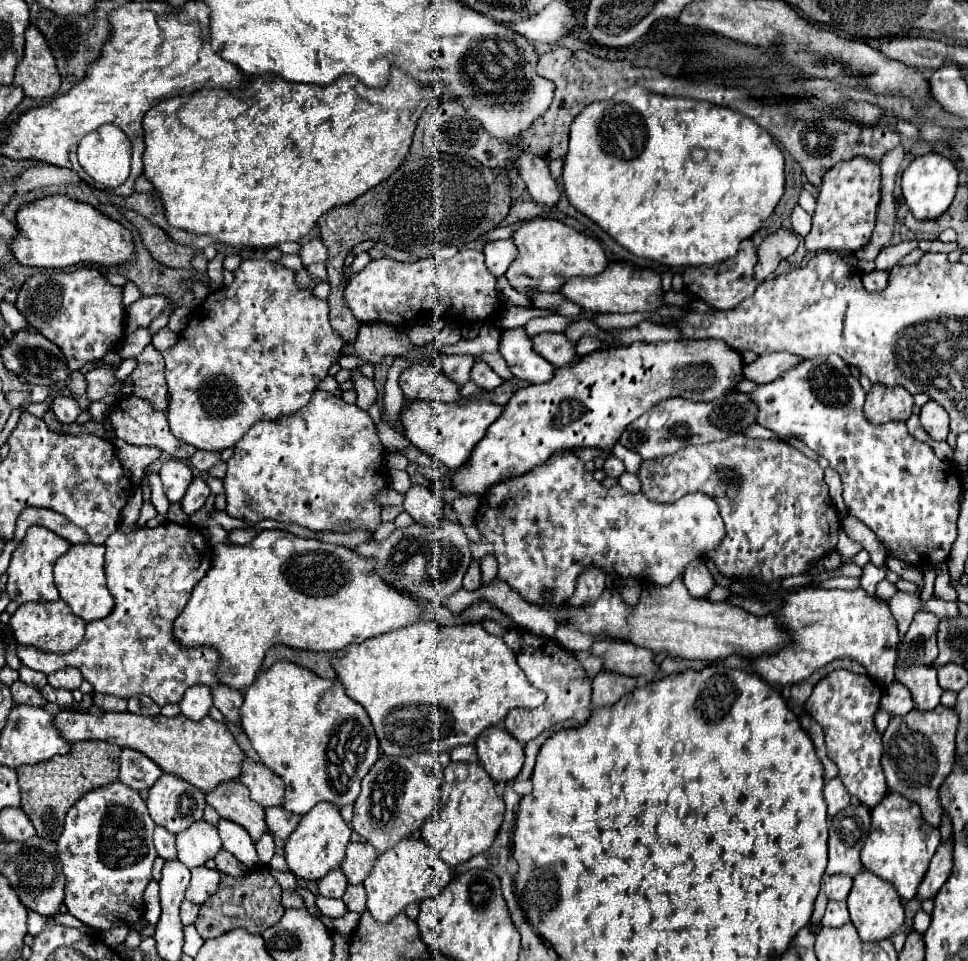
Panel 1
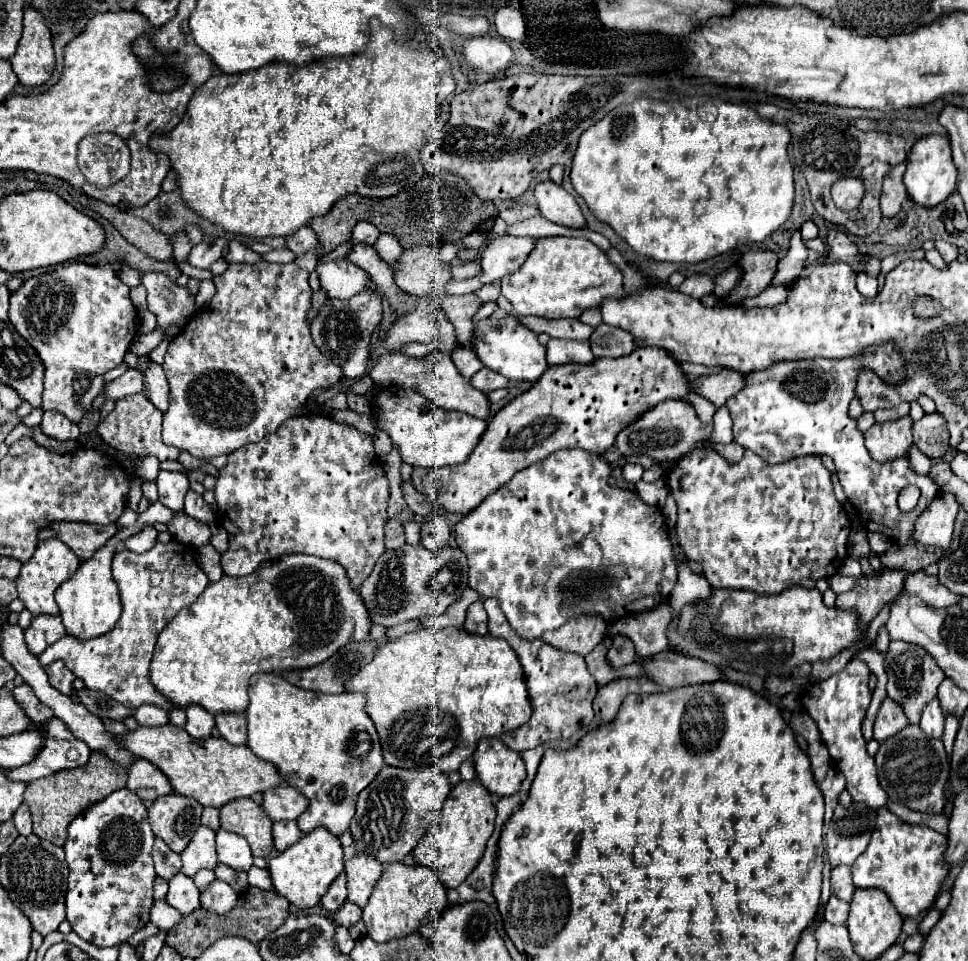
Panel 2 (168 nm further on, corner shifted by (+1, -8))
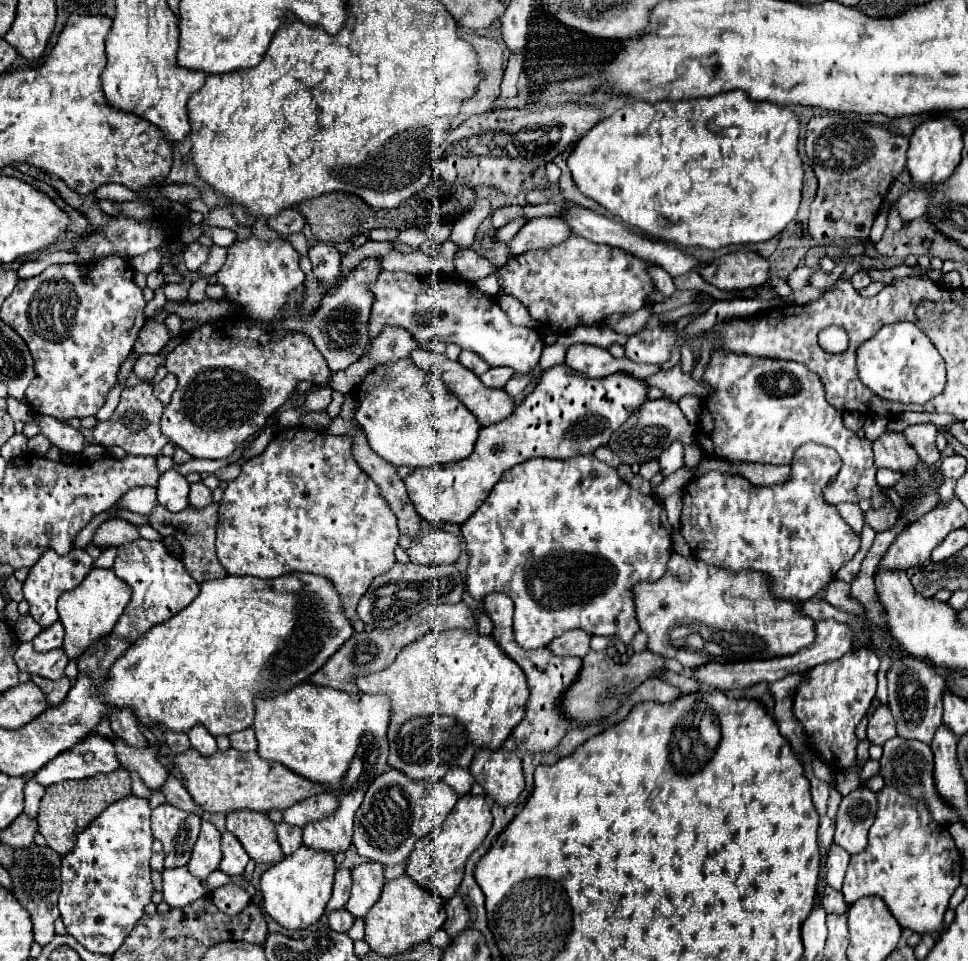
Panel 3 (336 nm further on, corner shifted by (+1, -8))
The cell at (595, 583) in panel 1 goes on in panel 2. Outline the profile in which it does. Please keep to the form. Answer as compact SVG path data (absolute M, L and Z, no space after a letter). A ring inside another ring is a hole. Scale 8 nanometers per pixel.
M576 617L570 623L564 623L564 627L544 633L542 639L560 651L578 653L586 657L604 639L604 631L606 631L604 619Z

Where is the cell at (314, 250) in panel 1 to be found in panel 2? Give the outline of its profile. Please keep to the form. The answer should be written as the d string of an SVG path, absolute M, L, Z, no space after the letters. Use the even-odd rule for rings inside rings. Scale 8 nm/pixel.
M308 225L300 227L296 233L292 233L292 235L284 237L284 239L286 239L288 249L290 249L290 251L294 251L296 255L306 253L308 249L316 249L316 245L318 245L316 233L314 233L314 231L312 231Z

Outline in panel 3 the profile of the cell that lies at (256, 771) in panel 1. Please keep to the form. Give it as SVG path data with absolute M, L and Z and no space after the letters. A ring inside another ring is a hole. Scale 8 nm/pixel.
M320 793L320 795L312 795L300 803L294 803L292 807L284 809L282 815L284 815L284 821L290 823L290 825L296 825L296 827L302 827L310 821L316 821L316 819L322 819L326 815L330 815L334 809L336 809L338 801L334 795L328 795L328 793Z

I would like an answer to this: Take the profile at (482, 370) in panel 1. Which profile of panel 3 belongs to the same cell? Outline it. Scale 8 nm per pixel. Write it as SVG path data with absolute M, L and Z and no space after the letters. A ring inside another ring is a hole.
M492 367L488 369L484 375L480 375L480 381L486 385L486 387L504 387L506 381L514 375L512 369L508 367Z

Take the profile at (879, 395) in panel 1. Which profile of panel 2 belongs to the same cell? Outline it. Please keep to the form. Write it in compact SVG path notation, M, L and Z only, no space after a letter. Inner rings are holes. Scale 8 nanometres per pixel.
M912 419L874 423L866 433L866 449L878 463L888 463L898 457L908 457L912 447Z

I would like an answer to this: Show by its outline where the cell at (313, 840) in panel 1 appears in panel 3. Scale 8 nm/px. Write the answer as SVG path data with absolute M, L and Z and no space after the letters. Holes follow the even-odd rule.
M300 847L288 857L282 857L268 871L264 871L260 881L260 891L264 897L264 911L276 919L286 929L306 929L316 923L326 909L330 899L332 883L336 873L336 861L328 851L312 851L310 847Z

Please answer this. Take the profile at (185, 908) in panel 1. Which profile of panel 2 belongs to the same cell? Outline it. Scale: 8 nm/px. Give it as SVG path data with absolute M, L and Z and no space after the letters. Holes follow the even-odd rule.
M180 871L168 883L170 883L170 889L168 889L166 901L174 909L178 909L180 913L192 913L194 909L200 907L200 891L196 889L194 881L188 875Z

